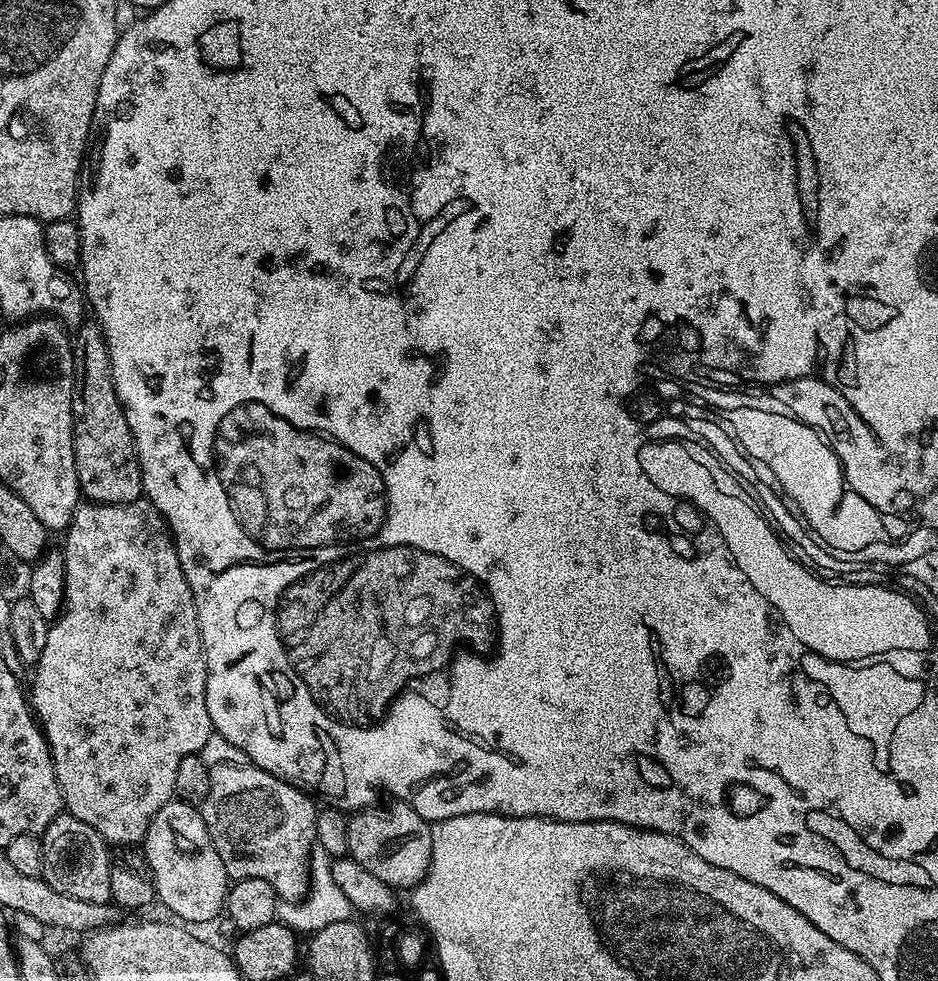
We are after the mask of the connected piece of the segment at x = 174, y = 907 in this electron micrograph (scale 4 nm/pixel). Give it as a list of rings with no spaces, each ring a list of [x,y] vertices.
[[[179,798],[169,800],[150,822],[142,841],[143,848],[142,856],[152,876],[155,899],[164,903],[177,916],[173,916],[177,921],[187,922],[189,925],[204,924],[207,920],[214,919],[219,912],[221,915],[225,911],[230,881],[222,866],[222,858],[218,858],[218,850],[214,850],[214,842],[206,830],[206,822],[200,817],[199,807],[185,804]]]

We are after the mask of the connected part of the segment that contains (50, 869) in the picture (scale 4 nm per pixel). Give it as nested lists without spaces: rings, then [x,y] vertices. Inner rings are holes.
[[[61,814],[46,826],[40,836],[42,846],[42,870],[40,876],[58,894],[70,894],[70,898],[82,898],[82,902],[98,902],[107,904],[112,899],[110,888],[110,870],[113,857],[108,856],[109,845],[94,830],[94,826],[86,826],[82,818],[74,818]]]

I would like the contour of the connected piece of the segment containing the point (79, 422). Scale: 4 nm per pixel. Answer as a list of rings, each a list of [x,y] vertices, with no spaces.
[[[85,322],[80,325],[74,336],[72,354],[78,358],[78,379],[76,391],[72,394],[72,434],[76,437],[74,458],[83,499],[94,504],[129,504],[139,500],[144,487],[142,486],[138,454],[132,430],[126,422],[124,408],[120,405],[120,399],[114,390],[110,354],[99,324]]]

